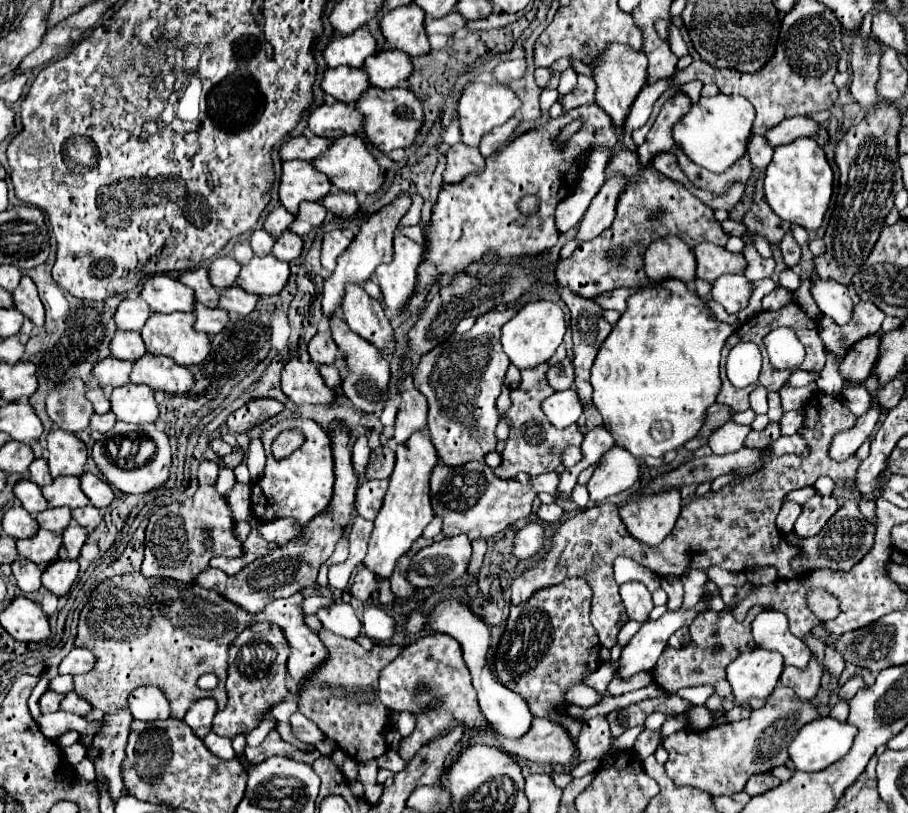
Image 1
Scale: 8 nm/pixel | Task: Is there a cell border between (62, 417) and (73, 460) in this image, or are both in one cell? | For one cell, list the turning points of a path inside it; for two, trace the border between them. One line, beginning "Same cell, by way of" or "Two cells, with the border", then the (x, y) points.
Two cells, with the border (56, 427), (59, 429), (63, 429), (63, 431), (76, 434)

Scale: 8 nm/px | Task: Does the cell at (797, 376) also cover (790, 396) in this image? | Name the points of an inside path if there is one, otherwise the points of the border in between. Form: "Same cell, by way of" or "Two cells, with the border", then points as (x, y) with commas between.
Two cells, with the border (785, 385), (787, 387), (802, 387), (816, 382)

